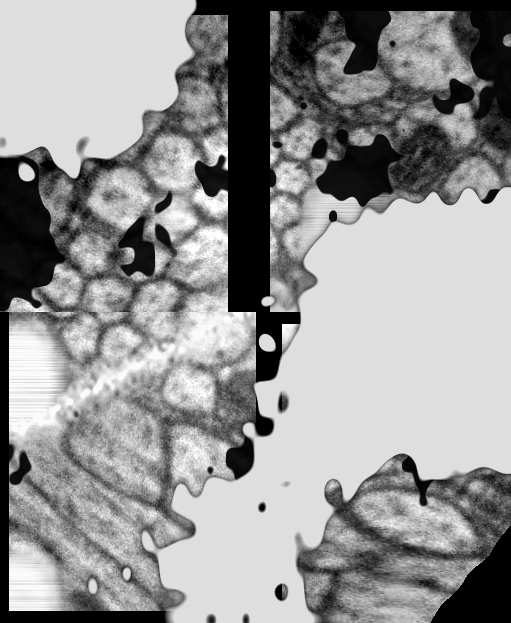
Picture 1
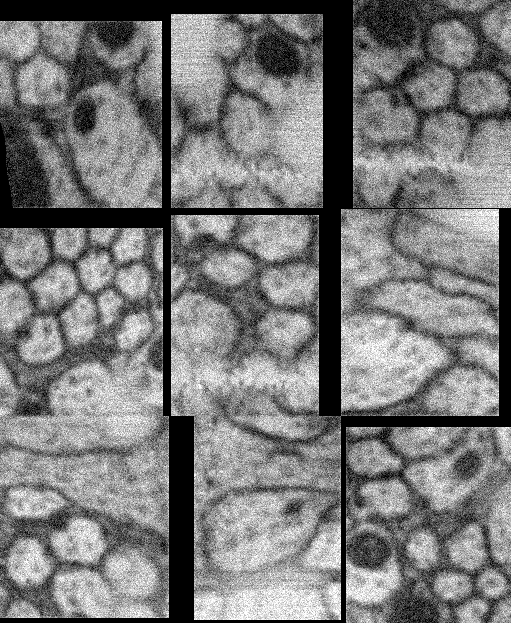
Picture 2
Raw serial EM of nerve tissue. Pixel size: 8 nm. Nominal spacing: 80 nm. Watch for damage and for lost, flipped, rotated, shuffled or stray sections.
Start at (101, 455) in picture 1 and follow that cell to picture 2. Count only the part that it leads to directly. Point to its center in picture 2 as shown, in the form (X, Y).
(247, 533)

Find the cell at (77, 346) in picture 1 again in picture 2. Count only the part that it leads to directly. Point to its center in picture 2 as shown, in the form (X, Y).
(205, 614)

